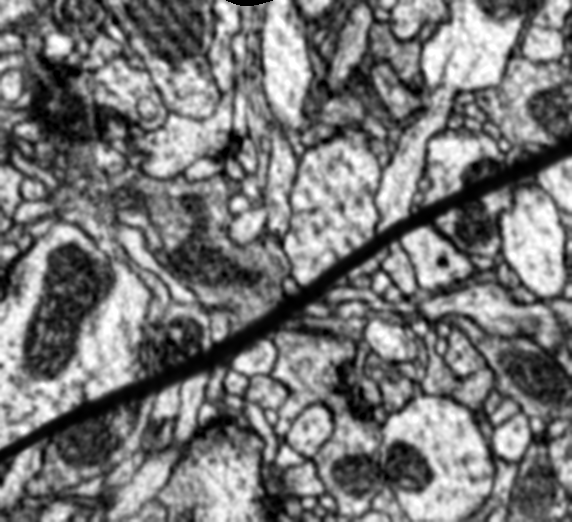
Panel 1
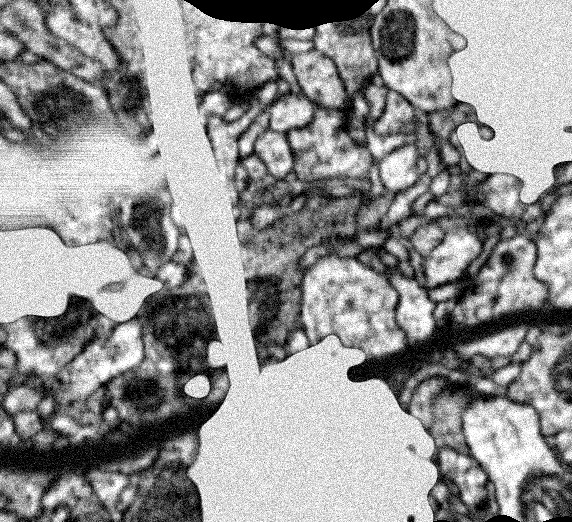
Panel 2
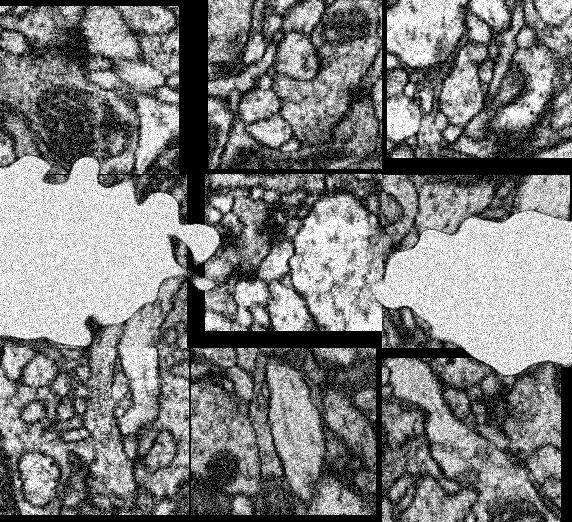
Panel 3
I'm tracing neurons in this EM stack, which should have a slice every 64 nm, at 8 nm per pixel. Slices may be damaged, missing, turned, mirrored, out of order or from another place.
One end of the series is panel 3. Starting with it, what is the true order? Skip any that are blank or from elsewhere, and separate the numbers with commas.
3, 1, 2

